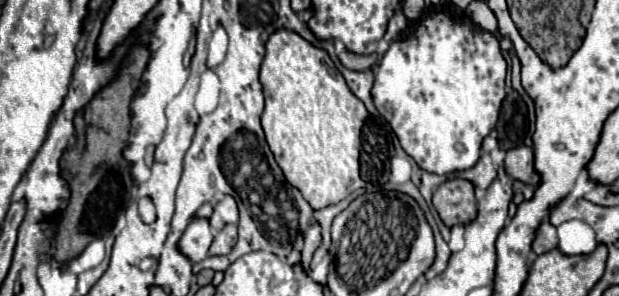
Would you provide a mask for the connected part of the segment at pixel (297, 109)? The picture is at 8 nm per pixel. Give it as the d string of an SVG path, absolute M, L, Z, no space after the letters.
M274 31L266 41L266 55L260 67L260 83L266 95L266 109L262 113L265 139L274 153L276 163L284 171L290 185L300 189L312 209L322 209L346 199L356 189L382 189L390 175L390 157L394 155L392 131L380 129L378 121L366 111L362 101L348 89L344 77L334 67L326 51L310 45L294 31Z

